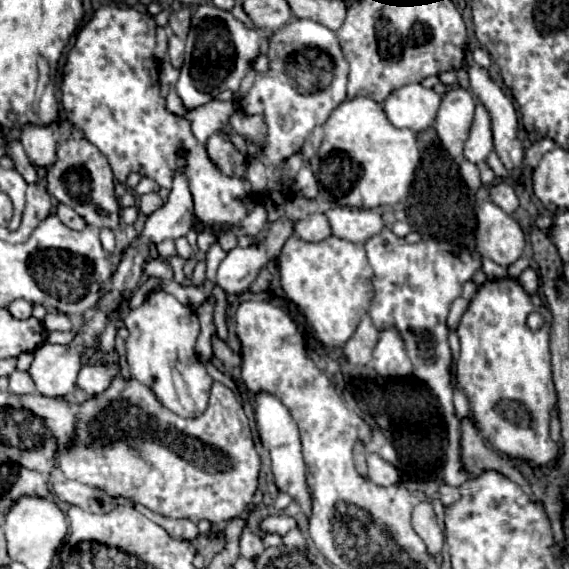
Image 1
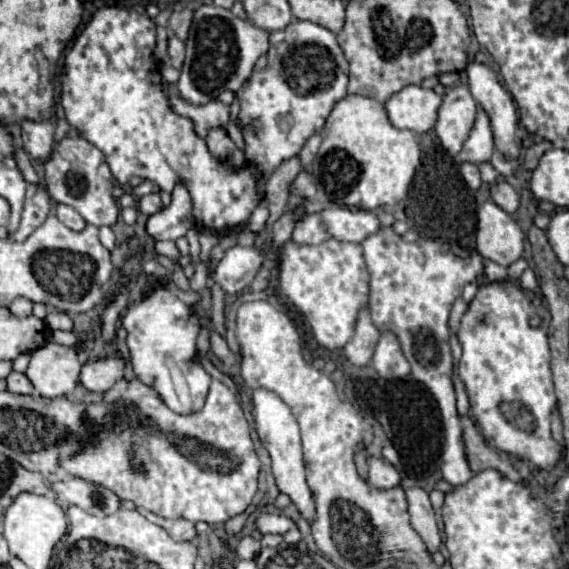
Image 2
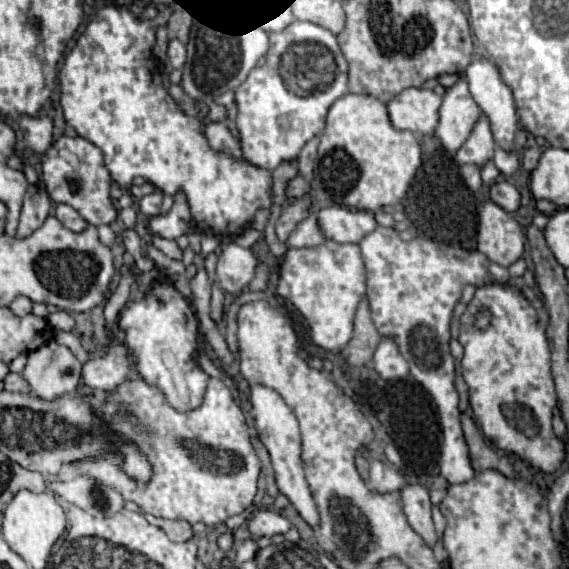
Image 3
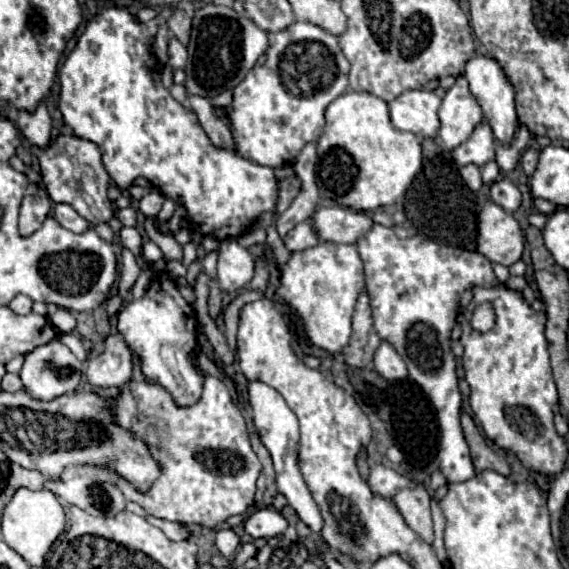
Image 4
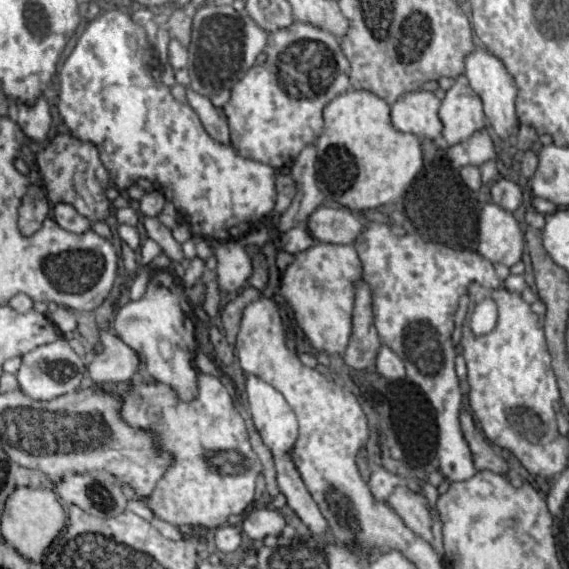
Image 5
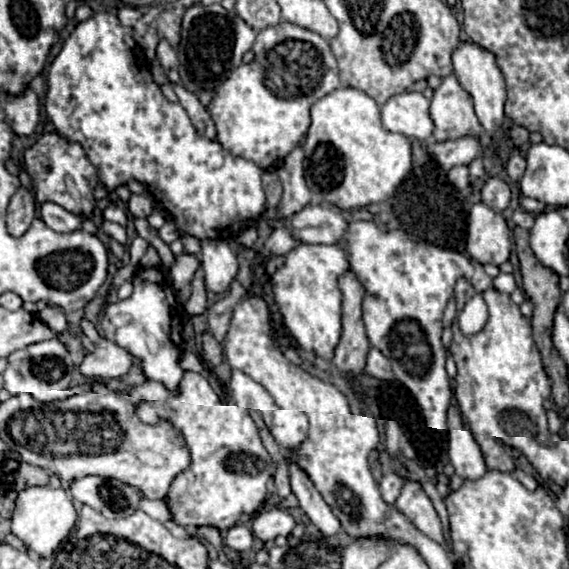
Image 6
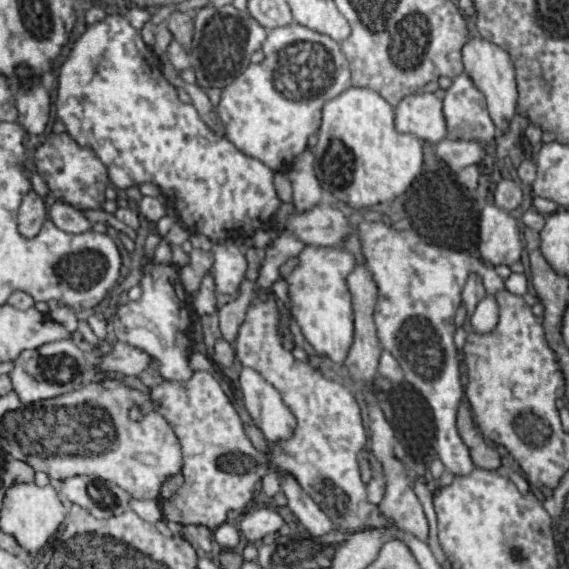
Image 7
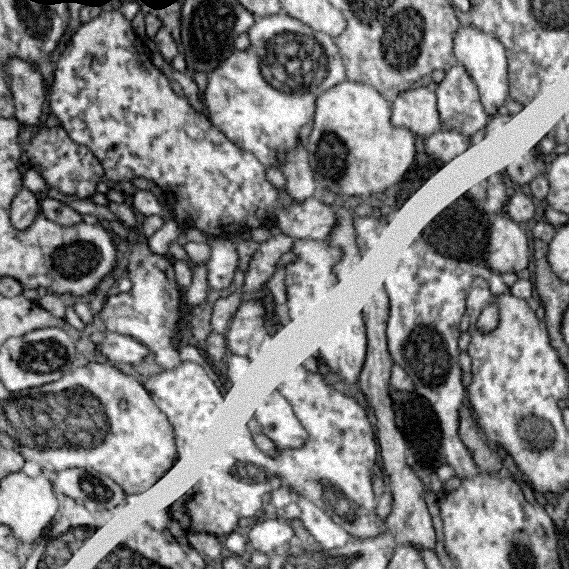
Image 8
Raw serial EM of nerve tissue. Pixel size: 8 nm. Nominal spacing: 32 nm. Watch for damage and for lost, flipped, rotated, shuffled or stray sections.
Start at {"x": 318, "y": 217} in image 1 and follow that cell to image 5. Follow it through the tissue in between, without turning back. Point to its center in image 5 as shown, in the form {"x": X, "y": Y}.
{"x": 296, "y": 240}

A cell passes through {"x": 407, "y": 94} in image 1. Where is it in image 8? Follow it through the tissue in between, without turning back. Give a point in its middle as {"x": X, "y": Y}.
{"x": 417, "y": 108}

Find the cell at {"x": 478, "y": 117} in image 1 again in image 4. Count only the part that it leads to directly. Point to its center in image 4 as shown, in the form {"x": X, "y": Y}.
{"x": 480, "y": 148}

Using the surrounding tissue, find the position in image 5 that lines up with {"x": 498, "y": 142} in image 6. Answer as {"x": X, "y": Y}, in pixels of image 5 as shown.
{"x": 509, "y": 143}

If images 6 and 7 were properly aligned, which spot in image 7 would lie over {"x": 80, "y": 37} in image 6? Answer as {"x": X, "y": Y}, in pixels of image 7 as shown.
{"x": 91, "y": 38}

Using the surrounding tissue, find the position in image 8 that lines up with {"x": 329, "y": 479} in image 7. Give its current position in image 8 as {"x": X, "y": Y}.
{"x": 341, "y": 492}

